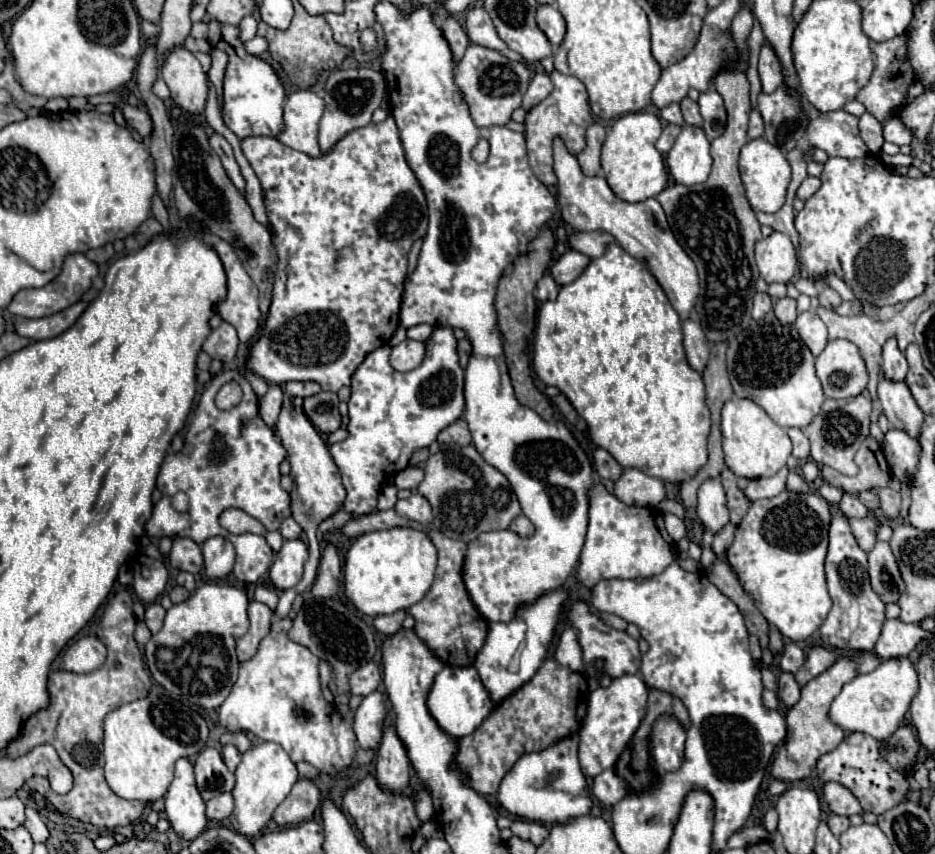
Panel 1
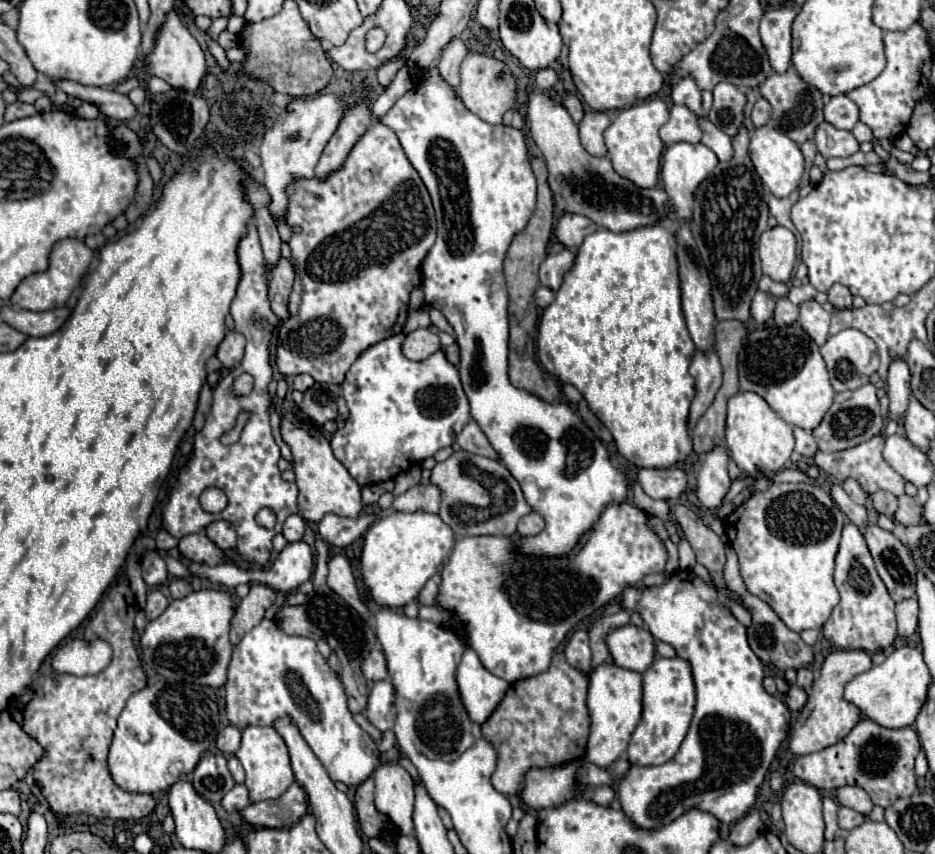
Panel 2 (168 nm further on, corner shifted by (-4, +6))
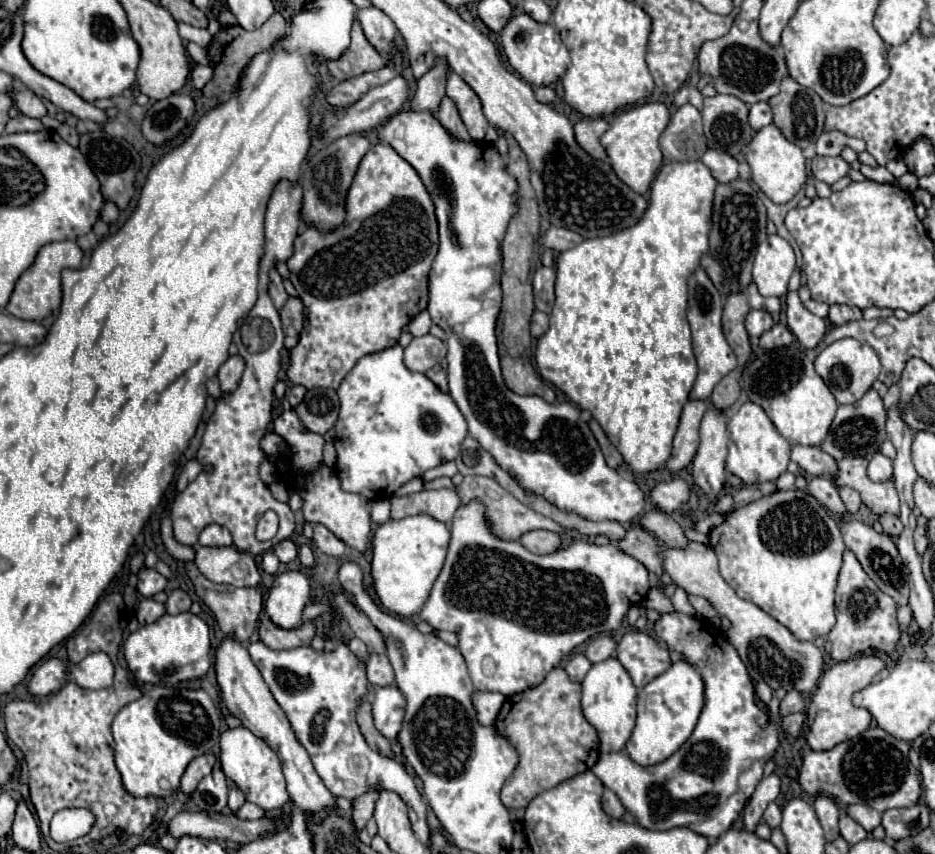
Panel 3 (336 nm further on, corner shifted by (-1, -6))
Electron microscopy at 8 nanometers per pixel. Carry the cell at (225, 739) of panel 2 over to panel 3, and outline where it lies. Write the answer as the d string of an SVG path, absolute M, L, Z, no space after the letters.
M203 754L203 756L197 756L185 770L183 774L183 780L181 780L181 790L185 794L191 794L195 790L195 784L199 784L199 780L213 770L217 762L217 754Z

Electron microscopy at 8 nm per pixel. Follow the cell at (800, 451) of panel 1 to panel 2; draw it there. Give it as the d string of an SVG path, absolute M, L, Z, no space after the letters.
M794 428L794 438L796 438L796 452L802 454L804 458L812 458L818 450L816 446L816 440L814 436L808 432L808 430L802 430L802 428Z

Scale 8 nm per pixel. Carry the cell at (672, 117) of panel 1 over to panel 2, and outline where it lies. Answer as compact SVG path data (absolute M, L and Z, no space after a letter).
M682 78L678 84L672 86L672 100L674 104L684 104L690 110L694 110L696 114L708 118L708 112L702 108L702 92L700 88L694 84L692 78Z

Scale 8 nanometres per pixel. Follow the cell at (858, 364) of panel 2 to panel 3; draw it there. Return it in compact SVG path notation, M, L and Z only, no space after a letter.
M843 338L843 340L829 344L815 360L817 374L825 380L825 384L829 386L829 390L833 392L833 396L839 404L857 402L877 380L879 368L881 368L881 364L879 364L875 350L867 342L855 340L855 338Z

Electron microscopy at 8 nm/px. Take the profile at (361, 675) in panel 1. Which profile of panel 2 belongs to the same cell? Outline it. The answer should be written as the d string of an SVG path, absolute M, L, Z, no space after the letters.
M372 650L368 654L368 658L364 660L362 672L366 676L366 680L378 682L378 680L386 680L388 678L388 668L386 668L386 658L382 650Z

